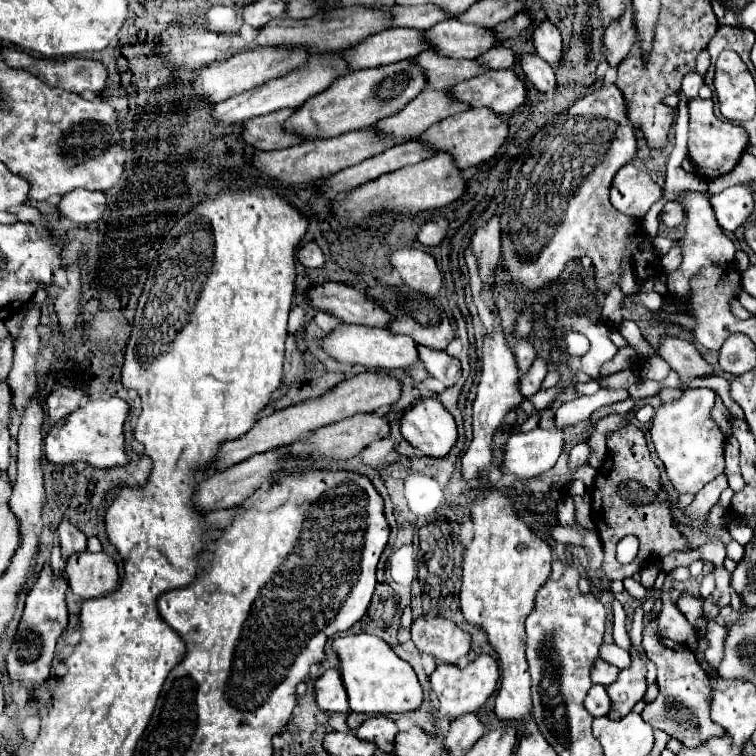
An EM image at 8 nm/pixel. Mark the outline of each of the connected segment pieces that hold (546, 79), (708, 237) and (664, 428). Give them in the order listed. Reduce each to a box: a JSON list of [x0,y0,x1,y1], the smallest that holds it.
[[520,54,558,96],[668,192,736,296],[652,388,726,492]]

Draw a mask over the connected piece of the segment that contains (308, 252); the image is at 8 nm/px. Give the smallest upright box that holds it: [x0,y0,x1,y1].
[298,242,326,268]

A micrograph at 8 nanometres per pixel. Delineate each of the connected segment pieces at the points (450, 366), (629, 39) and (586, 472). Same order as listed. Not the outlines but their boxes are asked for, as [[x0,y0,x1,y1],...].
[[418,346,462,386],[604,6,636,66],[574,466,596,490]]

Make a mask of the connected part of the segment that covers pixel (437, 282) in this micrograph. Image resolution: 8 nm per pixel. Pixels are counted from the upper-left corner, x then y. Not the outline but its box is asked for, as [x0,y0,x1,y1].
[390,248,442,296]

